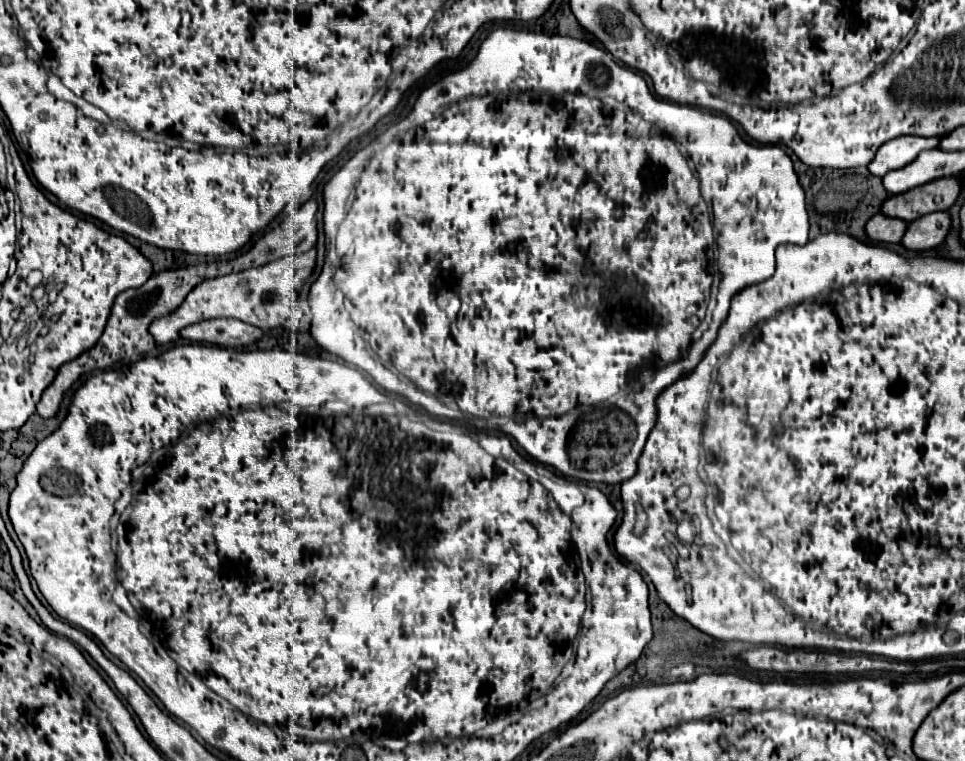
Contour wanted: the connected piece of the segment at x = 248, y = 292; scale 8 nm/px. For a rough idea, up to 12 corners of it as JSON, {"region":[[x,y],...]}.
{"region":[[317,250],[205,280],[153,320],[157,344],[211,318],[287,322]]}

